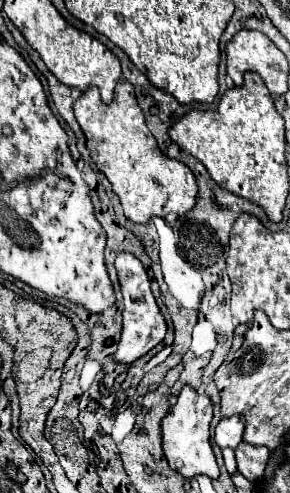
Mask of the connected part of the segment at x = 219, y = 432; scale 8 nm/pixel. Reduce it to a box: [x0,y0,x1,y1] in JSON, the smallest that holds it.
[216,417,244,449]

